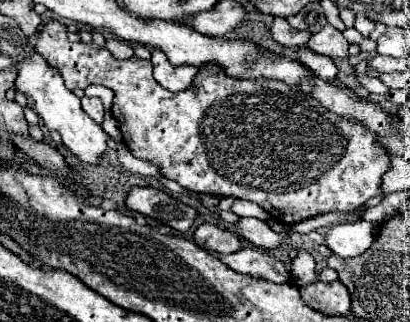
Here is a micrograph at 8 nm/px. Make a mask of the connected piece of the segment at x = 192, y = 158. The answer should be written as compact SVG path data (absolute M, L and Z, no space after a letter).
M50 21L38 35L36 39L36 51L46 59L46 63L54 69L60 71L64 85L74 91L74 89L86 89L88 85L104 85L108 89L114 91L114 101L112 101L112 113L118 119L120 131L124 135L124 145L132 151L134 157L140 159L148 159L152 163L156 163L162 169L162 175L178 181L184 189L194 191L194 193L208 193L208 195L220 195L220 197L238 197L238 199L248 199L258 203L270 217L274 217L274 221L284 223L284 225L294 225L302 219L320 215L320 213L328 213L328 211L354 211L356 207L364 205L370 197L376 197L380 193L380 183L382 183L382 175L390 169L390 159L386 155L384 149L380 149L380 145L376 143L376 135L370 133L370 129L366 125L362 125L360 121L350 121L346 117L340 117L336 113L332 113L330 109L326 109L324 105L320 105L310 93L304 93L302 89L298 89L296 85L286 85L282 81L276 79L238 79L238 77L230 77L224 69L220 69L218 65L202 65L198 69L198 75L194 77L192 85L184 91L172 93L168 89L162 89L162 85L158 85L158 81L154 81L152 77L152 65L150 61L142 61L138 57L130 57L124 61L118 61L112 57L112 53L106 47L98 47L96 43L70 43L66 39L66 27L58 21Z

